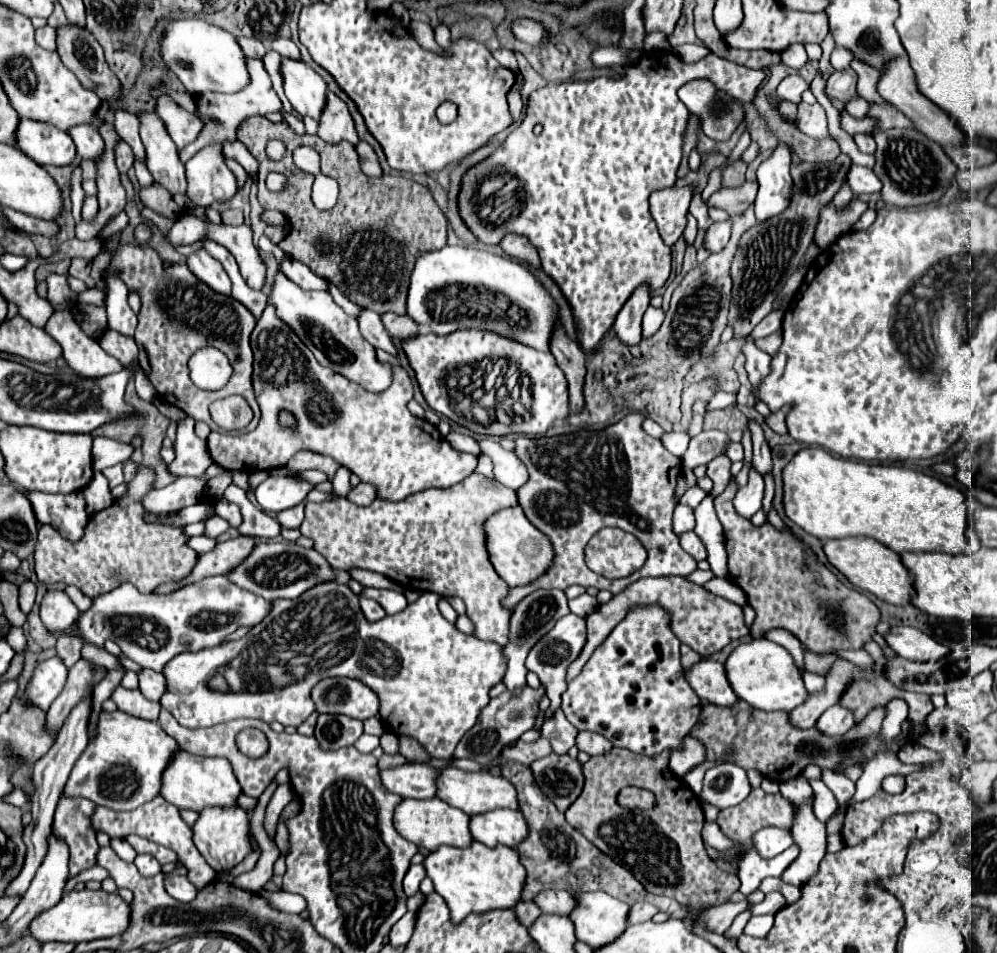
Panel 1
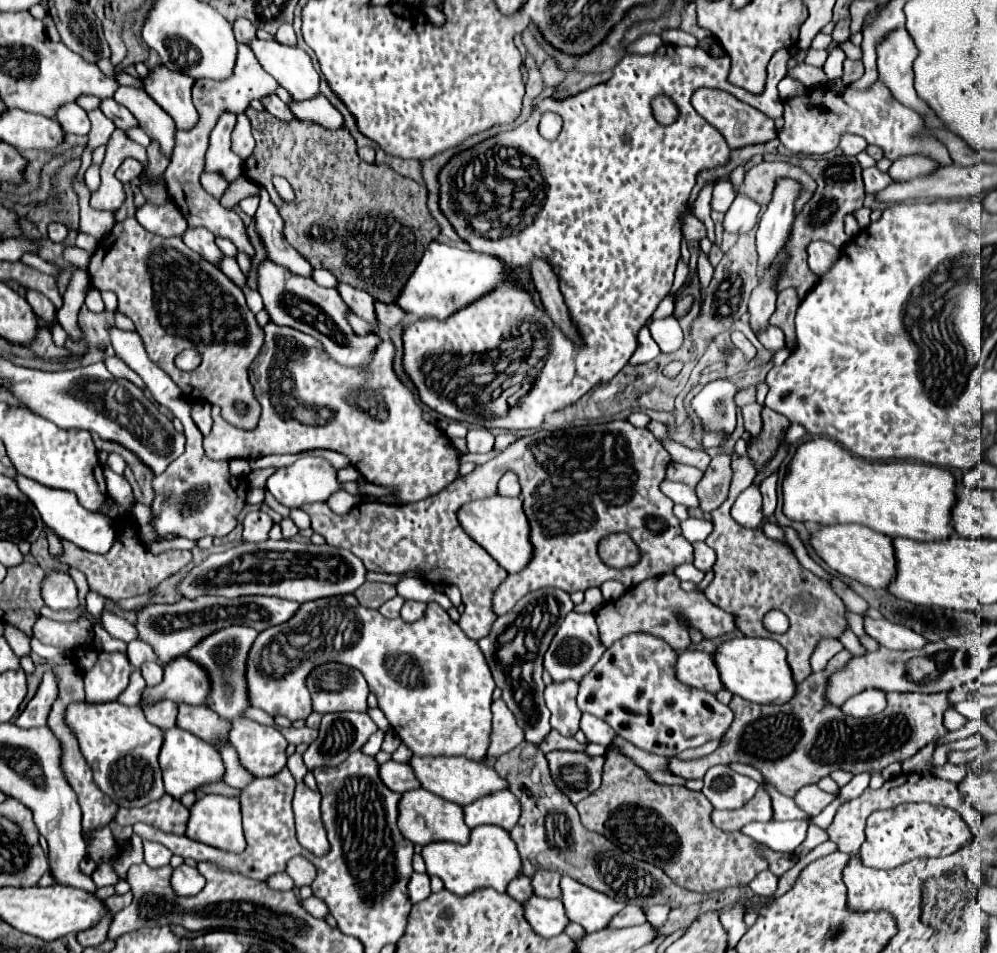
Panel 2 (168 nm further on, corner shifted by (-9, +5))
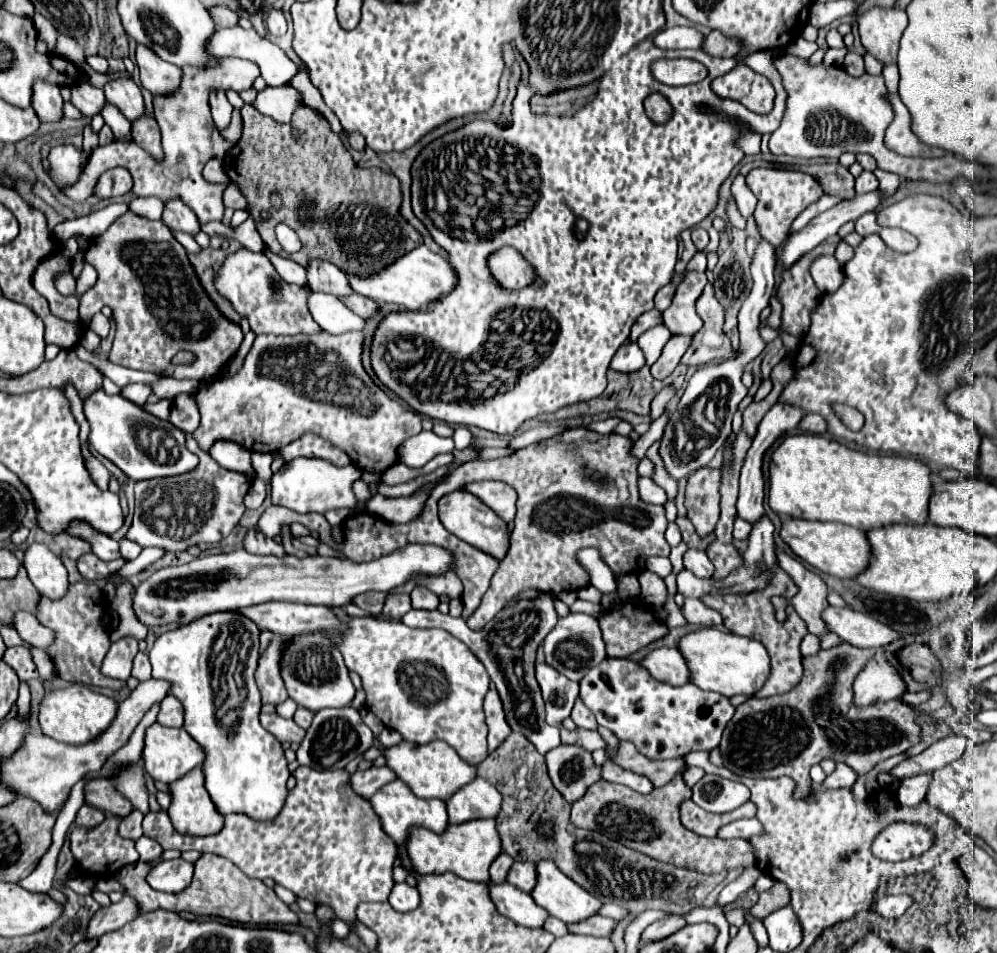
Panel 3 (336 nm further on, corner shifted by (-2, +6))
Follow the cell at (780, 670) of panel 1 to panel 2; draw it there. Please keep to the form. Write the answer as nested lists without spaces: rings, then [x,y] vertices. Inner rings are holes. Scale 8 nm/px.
[[[733,638],[717,646],[713,660],[719,670],[719,678],[725,690],[737,694],[749,702],[757,704],[783,704],[789,702],[795,694],[795,680],[791,668],[787,666],[787,652],[779,642],[771,638]]]

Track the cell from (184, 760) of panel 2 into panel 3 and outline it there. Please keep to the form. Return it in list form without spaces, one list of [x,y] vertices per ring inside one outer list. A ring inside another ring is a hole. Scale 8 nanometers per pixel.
[[[154,723],[146,729],[146,745],[142,751],[146,773],[154,781],[172,783],[182,779],[188,771],[200,769],[204,765],[204,749],[186,733],[184,727],[164,727],[160,723]]]

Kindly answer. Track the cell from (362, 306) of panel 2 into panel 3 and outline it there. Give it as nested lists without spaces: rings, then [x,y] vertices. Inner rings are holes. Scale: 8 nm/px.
[[[312,261],[308,267],[308,287],[336,297],[348,297],[354,293],[354,289],[348,285],[346,275],[328,261]]]

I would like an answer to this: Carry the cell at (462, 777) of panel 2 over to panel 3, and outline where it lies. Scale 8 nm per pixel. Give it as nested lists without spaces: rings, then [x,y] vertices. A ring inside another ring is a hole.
[[[402,741],[394,747],[388,747],[384,755],[386,755],[386,765],[398,775],[398,779],[402,779],[422,799],[436,797],[446,801],[462,785],[472,783],[476,779],[476,767],[462,761],[460,755],[444,741],[430,741],[428,745],[412,745]]]

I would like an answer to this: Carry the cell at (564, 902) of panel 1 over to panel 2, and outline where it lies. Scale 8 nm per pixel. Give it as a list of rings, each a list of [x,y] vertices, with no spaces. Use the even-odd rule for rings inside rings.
[[[537,870],[531,878],[531,888],[537,896],[559,898],[559,880],[561,874],[555,870]]]

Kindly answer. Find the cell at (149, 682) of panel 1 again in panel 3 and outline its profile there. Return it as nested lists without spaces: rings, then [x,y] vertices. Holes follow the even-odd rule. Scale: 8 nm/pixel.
[[[140,653],[134,657],[134,667],[132,667],[132,675],[138,679],[138,681],[148,681],[152,675],[150,675],[150,661],[148,661],[148,655],[146,653]]]

